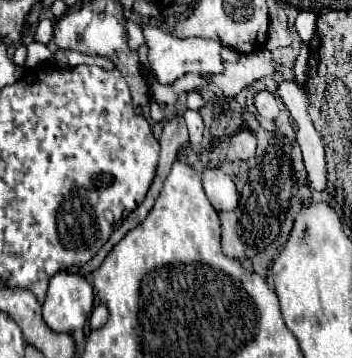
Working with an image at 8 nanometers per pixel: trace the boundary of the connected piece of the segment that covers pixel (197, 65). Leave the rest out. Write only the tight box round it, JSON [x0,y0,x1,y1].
[144,26,224,84]

